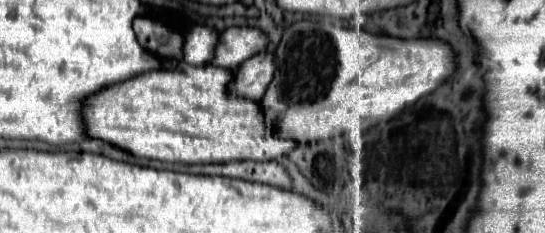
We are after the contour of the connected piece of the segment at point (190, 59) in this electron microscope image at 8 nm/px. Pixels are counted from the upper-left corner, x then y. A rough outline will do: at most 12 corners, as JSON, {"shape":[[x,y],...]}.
{"shape":[[195,25],[187,31],[183,59],[207,65],[217,31]]}

